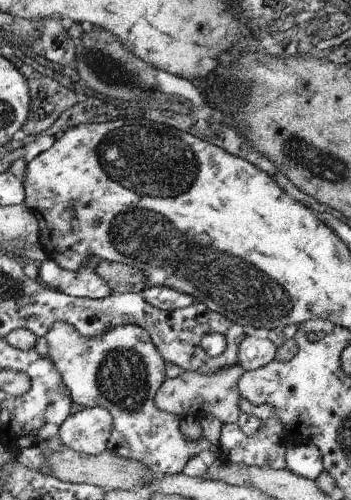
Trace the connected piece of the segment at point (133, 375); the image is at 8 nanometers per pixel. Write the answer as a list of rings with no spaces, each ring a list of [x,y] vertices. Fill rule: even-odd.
[[[54,322],[48,332],[44,334],[46,346],[48,346],[48,356],[52,358],[56,370],[64,376],[64,384],[70,390],[70,398],[74,402],[74,406],[84,406],[84,408],[106,408],[112,414],[112,422],[114,422],[114,430],[112,436],[108,440],[106,450],[110,450],[112,454],[118,454],[122,458],[128,460],[138,460],[142,462],[142,466],[150,468],[150,472],[154,476],[176,476],[182,472],[184,464],[188,460],[194,460],[194,456],[198,456],[200,452],[212,454],[214,458],[220,454],[218,446],[208,444],[208,440],[204,436],[200,436],[198,440],[188,440],[180,430],[178,430],[178,416],[168,414],[158,410],[158,406],[154,404],[154,396],[156,392],[162,388],[162,384],[166,382],[164,376],[164,358],[158,352],[158,348],[152,344],[150,334],[134,324],[124,324],[124,326],[114,326],[108,332],[104,332],[102,336],[96,338],[86,338],[82,336],[76,328],[72,328],[66,322]]]

